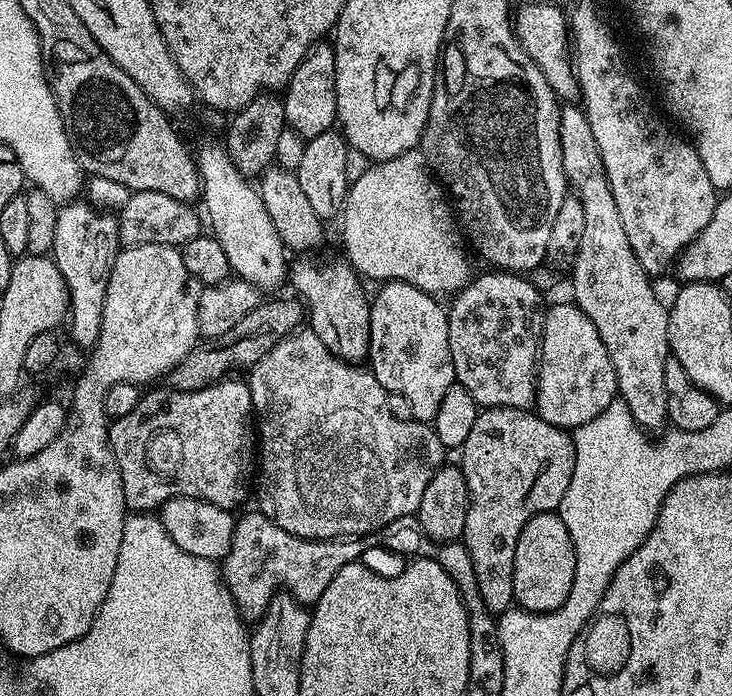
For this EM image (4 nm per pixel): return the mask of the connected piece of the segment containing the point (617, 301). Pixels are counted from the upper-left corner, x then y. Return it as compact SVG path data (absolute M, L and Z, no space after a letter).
M568 102L561 107L558 138L562 150L562 170L565 181L570 185L571 191L580 197L582 210L586 213L582 246L578 246L576 260L570 266L570 272L572 272L571 299L583 310L586 318L594 322L610 354L610 362L614 366L619 399L630 406L630 414L634 414L636 425L641 429L660 427L663 429L668 419L665 381L666 362L670 355L668 308L656 297L656 292L652 289L653 281L638 262L634 250L630 250L630 238L626 238L626 229L622 226L618 205L614 203L614 194L610 190L610 182L606 178L606 170L598 154L598 142L594 142L594 130L590 130L590 122L579 103Z

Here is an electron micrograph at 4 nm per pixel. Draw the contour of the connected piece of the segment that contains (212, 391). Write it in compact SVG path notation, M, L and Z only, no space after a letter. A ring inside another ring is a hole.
M225 378L193 392L178 392L167 387L157 392L145 391L130 414L115 417L109 423L108 444L122 474L124 503L133 513L155 513L160 505L175 496L198 498L232 510L235 504L250 496L248 475L254 472L254 452L244 447L248 444L248 420L250 424L254 416L252 395L247 383L236 379L240 378Z

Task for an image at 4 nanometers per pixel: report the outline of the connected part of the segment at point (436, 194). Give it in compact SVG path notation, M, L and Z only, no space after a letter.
M412 149L398 158L375 161L362 178L350 184L343 220L343 255L365 281L401 280L431 296L451 298L473 279L474 271L468 265L469 249L462 239L461 225L445 189L438 183L421 149Z

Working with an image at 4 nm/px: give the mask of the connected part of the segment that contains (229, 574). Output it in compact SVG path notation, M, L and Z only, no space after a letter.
M252 510L237 519L230 550L222 561L222 579L245 621L255 622L268 609L270 602L283 590L299 604L315 606L318 598L334 582L334 574L342 566L355 564L367 548L376 544L377 537L337 538L335 540L307 540L282 530L259 510Z

